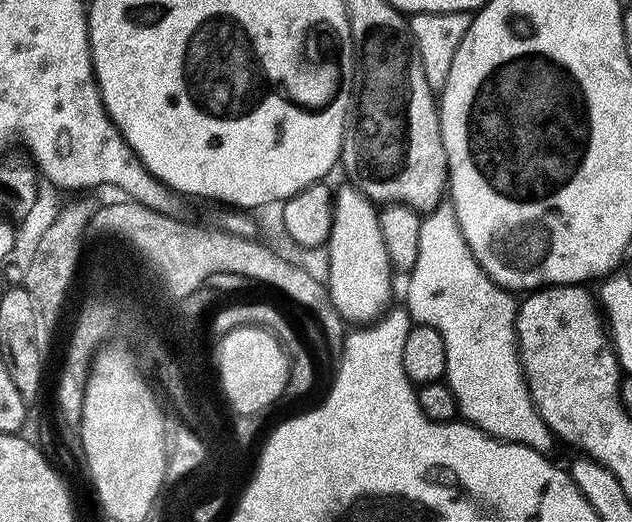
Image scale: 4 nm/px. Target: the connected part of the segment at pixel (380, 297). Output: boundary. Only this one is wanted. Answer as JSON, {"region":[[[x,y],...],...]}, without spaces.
{"region":[[[352,183],[335,192],[333,225],[327,251],[329,251],[329,278],[327,285],[334,306],[346,322],[364,326],[385,315],[393,296],[395,269],[390,264],[387,247],[380,233],[378,205],[368,200]]]}

